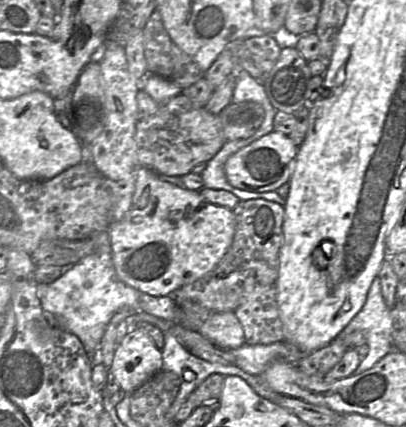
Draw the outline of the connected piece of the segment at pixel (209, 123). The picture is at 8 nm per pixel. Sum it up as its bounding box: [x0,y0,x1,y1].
[136,88,227,177]

